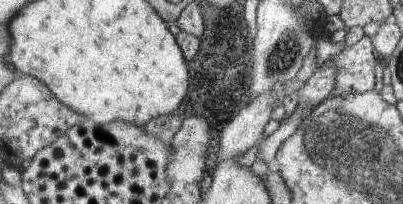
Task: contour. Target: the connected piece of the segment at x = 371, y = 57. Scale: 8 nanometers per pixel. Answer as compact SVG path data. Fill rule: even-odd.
M364 35L348 49L343 49L329 60L334 61L336 78L336 93L346 97L352 93L360 94L374 90L376 85L376 67L383 63L373 43L373 38Z

